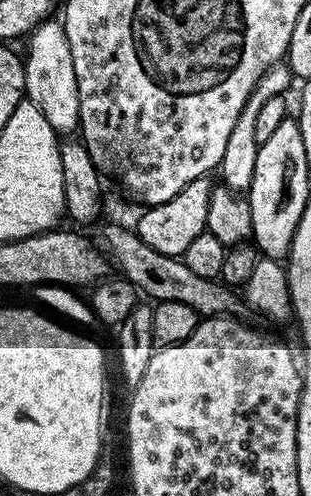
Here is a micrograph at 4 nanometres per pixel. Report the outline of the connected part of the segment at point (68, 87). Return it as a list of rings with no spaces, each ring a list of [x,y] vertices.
[[[57,19],[45,20],[35,28],[28,37],[30,49],[24,52],[26,66],[26,95],[48,118],[48,126],[52,126],[55,133],[73,133],[78,127],[80,118],[80,98],[76,90],[76,70],[72,66],[72,50],[68,50],[68,38],[61,23]]]

